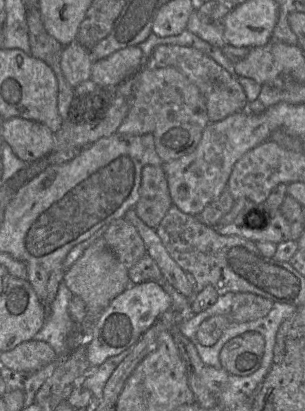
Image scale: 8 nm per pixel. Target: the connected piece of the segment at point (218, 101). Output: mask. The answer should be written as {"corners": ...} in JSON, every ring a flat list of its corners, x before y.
{"corners":[[158,45,151,56,146,59,147,68,174,67,182,72,193,84,195,84,204,96,207,114,211,123,221,121,234,113,245,111,249,103,244,88,240,84,235,74,230,74,225,68,219,65,215,60,204,52,188,46,179,45]]}

